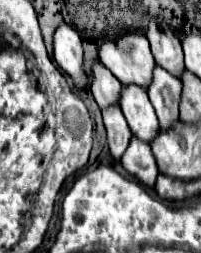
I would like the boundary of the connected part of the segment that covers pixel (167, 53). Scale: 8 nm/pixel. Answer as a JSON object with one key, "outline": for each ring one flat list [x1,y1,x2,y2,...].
{"outline":[[153,19,147,29,147,39,151,43,157,65,171,71,173,77,179,77,179,73,183,73,185,69,179,37,161,19]]}

